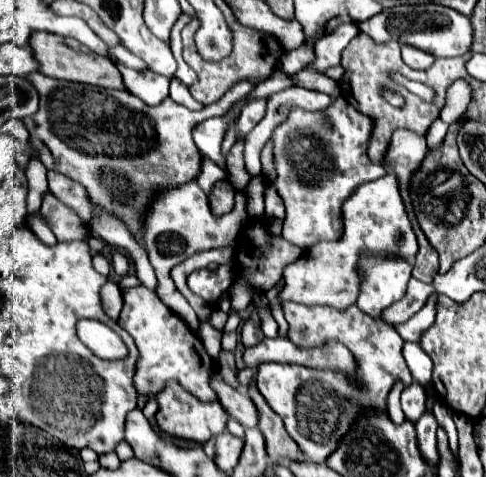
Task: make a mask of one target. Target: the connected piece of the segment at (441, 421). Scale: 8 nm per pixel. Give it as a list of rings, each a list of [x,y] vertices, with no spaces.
[[[436,402],[433,405],[433,413],[438,421],[438,424],[446,431],[449,447],[452,453],[458,453],[458,433],[453,421],[453,411],[443,402]]]

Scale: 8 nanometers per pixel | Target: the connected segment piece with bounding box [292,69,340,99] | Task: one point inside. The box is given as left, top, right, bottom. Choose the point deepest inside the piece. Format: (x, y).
(311, 79)

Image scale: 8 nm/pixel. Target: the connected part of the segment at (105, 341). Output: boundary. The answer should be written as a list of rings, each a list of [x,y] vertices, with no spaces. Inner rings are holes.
[[[92,319],[78,321],[78,337],[80,341],[98,357],[102,359],[122,359],[126,357],[124,341],[104,323]]]

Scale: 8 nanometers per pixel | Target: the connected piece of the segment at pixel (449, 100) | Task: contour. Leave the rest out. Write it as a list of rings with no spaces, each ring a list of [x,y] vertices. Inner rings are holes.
[[[456,81],[450,89],[448,89],[448,97],[446,97],[446,105],[440,113],[440,119],[446,123],[454,123],[458,121],[464,113],[466,107],[470,103],[470,85],[464,81]]]

